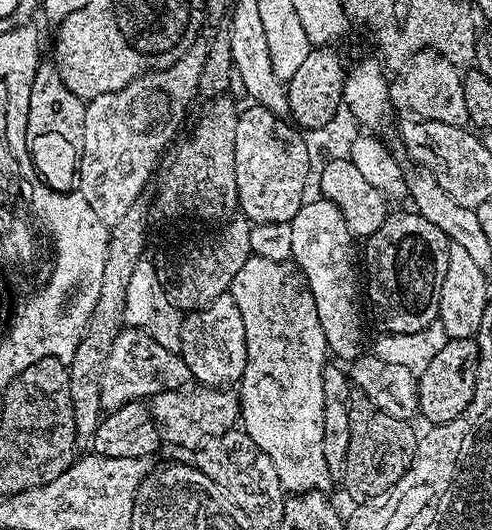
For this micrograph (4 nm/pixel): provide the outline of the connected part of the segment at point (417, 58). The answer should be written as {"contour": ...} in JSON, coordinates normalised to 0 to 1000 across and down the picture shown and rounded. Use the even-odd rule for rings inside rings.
{"contour":[[[876,92],[852,96],[821,121],[807,142],[813,143],[799,147],[789,158],[789,187],[807,211],[823,209],[823,219],[848,225],[898,228],[898,236],[941,242],[953,238],[947,181],[939,177],[943,153],[937,128],[917,119],[904,104]]]}

